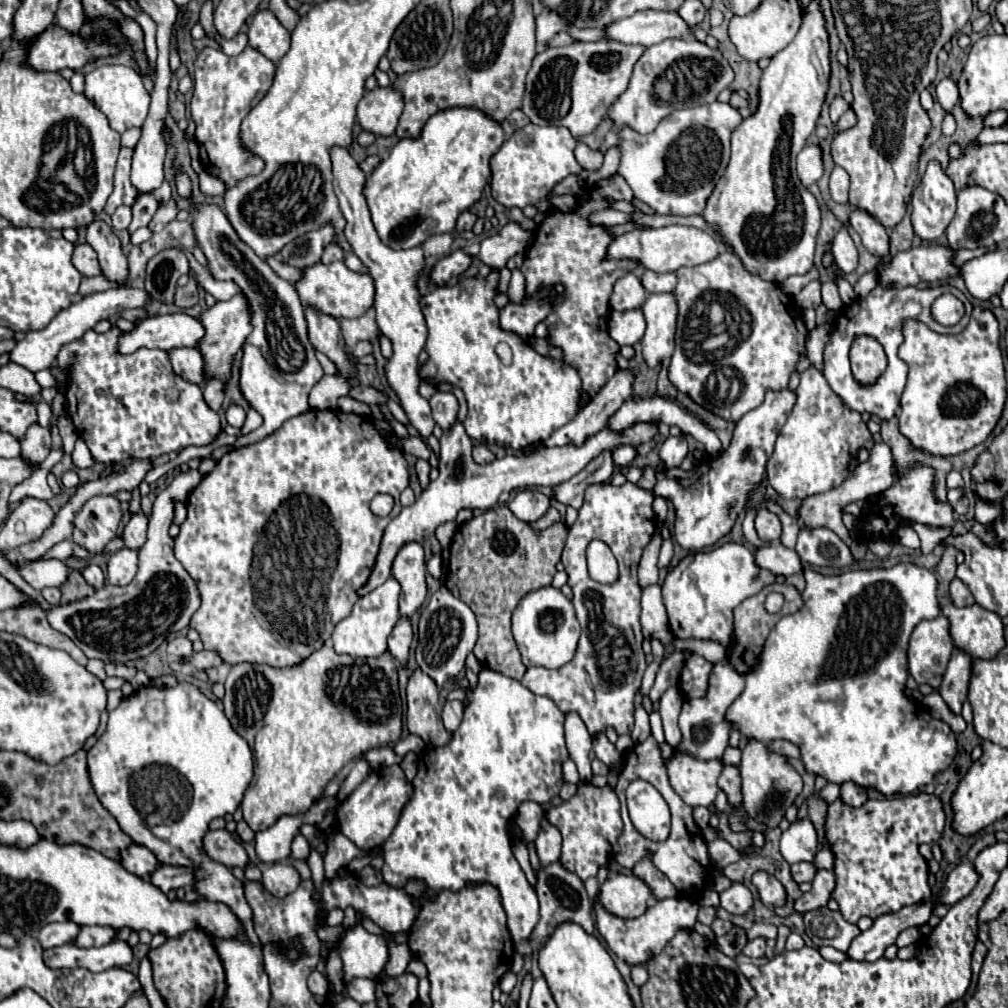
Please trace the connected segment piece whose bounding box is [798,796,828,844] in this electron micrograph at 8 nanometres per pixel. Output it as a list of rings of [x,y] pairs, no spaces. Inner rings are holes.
[[[818,796],[806,800],[800,808],[798,808],[798,818],[806,818],[814,824],[816,832],[818,832],[818,840],[820,844],[826,844],[826,836],[824,836],[824,824],[826,824],[826,810],[828,810],[828,804],[824,800],[820,800]]]

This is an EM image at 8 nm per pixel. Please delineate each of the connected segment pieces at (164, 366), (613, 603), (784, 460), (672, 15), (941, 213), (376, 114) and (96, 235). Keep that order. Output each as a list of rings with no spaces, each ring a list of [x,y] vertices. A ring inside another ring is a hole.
[[[116,326],[106,334],[88,330],[58,354],[58,366],[72,366],[66,388],[66,412],[96,462],[156,458],[186,446],[214,442],[222,426],[218,414],[204,402],[202,388],[178,378],[164,350],[138,350],[138,354],[130,356],[118,354],[114,350],[118,334],[120,328]]]
[[[608,482],[588,486],[586,496],[584,496],[584,504],[578,510],[578,518],[568,528],[568,542],[566,542],[566,548],[562,552],[562,564],[564,564],[564,570],[568,574],[568,586],[572,588],[572,594],[574,594],[572,596],[574,612],[576,612],[576,618],[582,626],[582,638],[580,638],[580,644],[576,650],[578,654],[568,664],[564,664],[562,668],[556,668],[556,670],[546,670],[542,666],[528,668],[524,678],[522,678],[522,686],[528,686],[528,690],[538,694],[538,696],[550,698],[564,714],[566,714],[566,710],[580,712],[582,720],[586,722],[586,728],[592,734],[596,734],[598,730],[606,730],[608,726],[614,726],[618,734],[632,732],[634,696],[636,696],[636,690],[640,688],[640,680],[642,680],[644,670],[646,670],[646,660],[644,660],[642,649],[644,637],[640,625],[640,592],[642,590],[638,586],[636,570],[638,570],[642,550],[650,542],[654,532],[656,532],[656,516],[652,512],[652,494],[638,488],[632,482],[626,482],[624,486],[612,486]],[[590,540],[602,540],[604,544],[608,544],[608,548],[616,556],[616,560],[620,564],[620,578],[616,584],[610,584],[610,586],[598,584],[588,576],[586,546]]]
[[[810,366],[802,372],[796,394],[796,406],[780,430],[768,462],[768,482],[780,498],[806,498],[840,486],[848,478],[850,462],[858,450],[872,446],[870,430],[860,414],[842,406],[842,400],[830,390],[818,368]]]
[[[644,10],[636,12],[622,22],[606,28],[610,40],[618,40],[624,44],[640,44],[652,46],[666,38],[688,38],[694,36],[694,28],[690,28],[680,14],[676,12],[656,12]]]
[[[930,162],[912,194],[912,228],[918,238],[932,242],[942,236],[956,212],[956,190],[938,162]]]
[[[374,88],[358,102],[356,120],[366,132],[376,136],[392,136],[402,108],[402,96],[394,88]]]
[[[92,222],[86,232],[86,242],[96,250],[100,268],[106,280],[126,286],[128,280],[128,258],[122,254],[120,240],[106,222]]]

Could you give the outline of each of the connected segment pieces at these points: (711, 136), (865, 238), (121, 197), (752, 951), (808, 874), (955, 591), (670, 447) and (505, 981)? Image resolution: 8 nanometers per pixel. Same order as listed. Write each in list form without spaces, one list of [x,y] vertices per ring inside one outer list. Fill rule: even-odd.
[[[712,102],[706,106],[676,110],[650,134],[638,134],[628,126],[620,126],[616,130],[620,138],[616,144],[620,150],[618,174],[628,182],[634,198],[648,204],[656,216],[700,214],[728,166],[730,134],[740,122],[742,116],[736,108]],[[702,128],[710,132],[702,132]]]
[[[854,208],[850,212],[850,224],[860,234],[862,244],[870,254],[874,254],[878,258],[884,258],[890,252],[888,230],[876,218],[872,218],[870,214]]]
[[[122,148],[116,164],[116,174],[114,174],[114,192],[106,202],[108,214],[112,214],[118,204],[128,204],[128,206],[134,204],[138,196],[138,192],[130,184],[130,158],[132,158],[132,150]]]
[[[764,938],[750,940],[750,942],[744,946],[742,954],[750,956],[750,958],[762,958],[762,956],[766,956],[766,940],[764,940]]]
[[[798,862],[798,864],[792,866],[792,876],[794,876],[794,880],[796,880],[798,884],[802,884],[802,882],[812,882],[814,876],[816,876],[816,872],[818,872],[818,868],[816,868],[816,864],[812,864],[812,862]]]
[[[952,580],[950,584],[950,594],[952,594],[952,600],[958,608],[966,608],[966,606],[972,606],[974,604],[974,596],[972,592],[966,588],[966,584],[962,580]]]
[[[678,436],[678,438],[668,438],[662,448],[660,448],[660,460],[666,468],[674,468],[674,466],[680,466],[680,462],[686,458],[688,454],[688,444],[686,444],[686,438],[684,436]]]
[[[512,971],[506,972],[500,980],[499,986],[502,992],[510,994],[518,982],[518,977]]]

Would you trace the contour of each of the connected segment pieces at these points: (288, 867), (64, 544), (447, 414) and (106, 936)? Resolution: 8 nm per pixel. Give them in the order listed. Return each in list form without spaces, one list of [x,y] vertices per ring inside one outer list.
[[[276,862],[276,864],[270,864],[268,868],[262,866],[262,884],[270,894],[284,898],[286,894],[298,888],[300,874],[292,864]]]
[[[64,540],[54,545],[40,559],[56,558],[64,561],[70,556],[76,556],[82,559],[92,559],[95,555],[88,552],[85,548],[75,544],[73,540]]]
[[[436,392],[430,398],[430,406],[432,406],[432,416],[436,420],[436,424],[442,430],[448,430],[454,422],[456,422],[456,414],[458,414],[458,400],[452,392]]]
[[[82,926],[72,944],[82,946],[82,948],[102,946],[102,944],[114,940],[114,932],[116,930],[110,928],[110,926]]]

